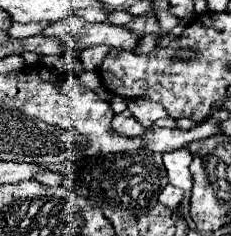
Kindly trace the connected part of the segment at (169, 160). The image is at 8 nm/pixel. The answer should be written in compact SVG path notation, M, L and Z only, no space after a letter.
M187 147L163 155L163 163L165 163L167 175L169 175L169 183L173 187L183 189L185 195L189 195L189 189L193 187L193 177L189 173L191 159L193 159L193 155L191 155L191 151Z

